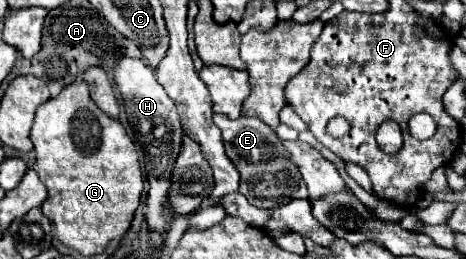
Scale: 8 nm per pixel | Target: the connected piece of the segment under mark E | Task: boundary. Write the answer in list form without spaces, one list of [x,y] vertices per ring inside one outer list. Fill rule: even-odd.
[[[215,114],[213,120],[223,132],[225,152],[229,154],[237,170],[241,170],[243,180],[239,192],[249,200],[249,204],[257,208],[272,209],[277,204],[276,200],[289,202],[289,200],[308,198],[307,186],[301,181],[297,166],[291,162],[275,162],[275,160],[289,160],[289,154],[283,148],[281,138],[269,126],[265,126],[259,118],[251,118],[251,116],[241,116],[239,120],[231,120],[225,114]]]

